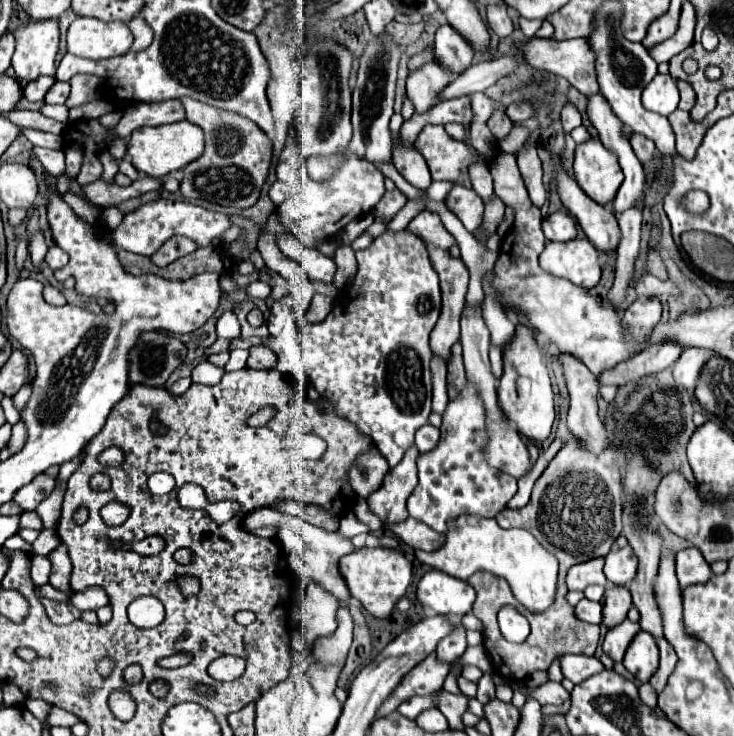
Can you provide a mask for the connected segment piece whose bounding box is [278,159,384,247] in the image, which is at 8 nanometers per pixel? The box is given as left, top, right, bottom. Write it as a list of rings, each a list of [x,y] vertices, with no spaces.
[[[350,159],[350,163],[344,163],[340,173],[326,185],[310,181],[304,167],[298,173],[300,185],[290,199],[278,205],[278,215],[280,223],[308,247],[316,247],[320,239],[338,235],[350,221],[372,211],[384,195],[384,175],[370,163],[354,163]]]

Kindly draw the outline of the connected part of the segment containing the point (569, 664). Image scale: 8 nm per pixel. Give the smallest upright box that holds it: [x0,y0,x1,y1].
[560,655,604,683]

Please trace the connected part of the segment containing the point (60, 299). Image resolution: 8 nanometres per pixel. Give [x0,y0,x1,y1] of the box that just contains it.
[44,285,66,305]

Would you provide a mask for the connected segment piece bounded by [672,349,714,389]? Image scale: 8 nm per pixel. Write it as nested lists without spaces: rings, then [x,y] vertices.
[[[684,349],[682,355],[678,357],[678,361],[672,365],[676,385],[680,385],[682,389],[694,389],[700,367],[704,365],[706,357],[710,357],[710,355],[714,355],[714,351],[710,351],[710,349],[708,351],[706,349]]]

